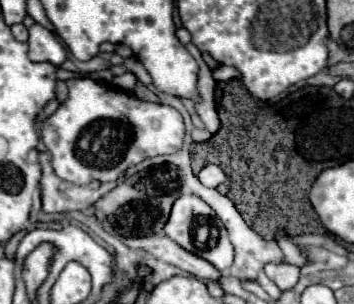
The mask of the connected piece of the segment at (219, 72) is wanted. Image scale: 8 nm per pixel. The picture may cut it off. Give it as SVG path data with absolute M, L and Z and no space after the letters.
M219 65L219 67L213 69L211 73L213 73L213 79L215 79L215 81L227 81L227 79L239 77L237 69L235 69L235 67L227 67L227 65Z

